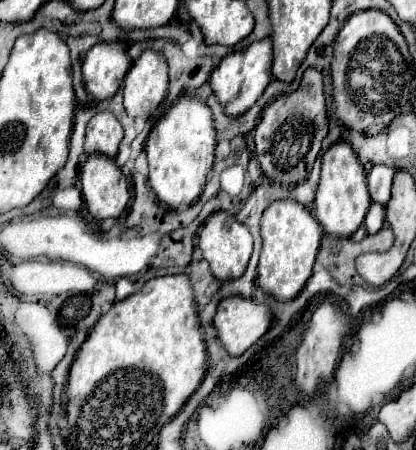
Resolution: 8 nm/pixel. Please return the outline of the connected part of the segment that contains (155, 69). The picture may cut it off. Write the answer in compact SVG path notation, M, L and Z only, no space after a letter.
M146 50L124 78L124 108L132 118L150 118L166 98L168 64L160 52Z

